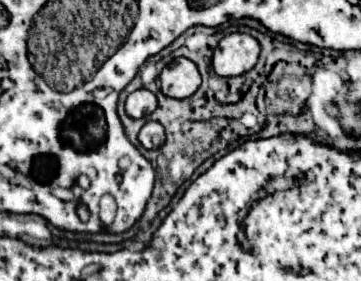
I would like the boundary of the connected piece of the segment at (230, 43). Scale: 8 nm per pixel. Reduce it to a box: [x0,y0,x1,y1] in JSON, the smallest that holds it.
[212,32,260,76]

